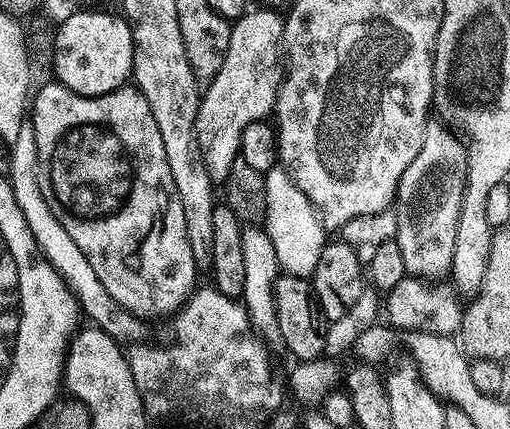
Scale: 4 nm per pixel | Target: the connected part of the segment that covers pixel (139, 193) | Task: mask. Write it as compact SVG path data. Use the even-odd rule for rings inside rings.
M50 80L47 86L42 86L39 90L37 87L36 93L33 95L32 121L36 132L40 192L44 192L44 200L48 200L48 208L52 208L56 220L60 220L60 224L64 224L64 232L68 232L80 251L84 252L88 263L92 264L93 271L96 272L109 295L128 312L145 320L162 318L165 314L177 315L195 289L196 267L192 260L192 248L188 248L188 228L184 228L184 208L180 208L180 196L176 192L176 184L172 180L172 168L168 168L168 156L164 156L164 140L160 140L160 128L156 124L156 120L152 120L152 108L148 108L148 100L144 100L144 96L133 84L127 84L118 90L101 94L95 98L85 98L74 94L61 82Z

